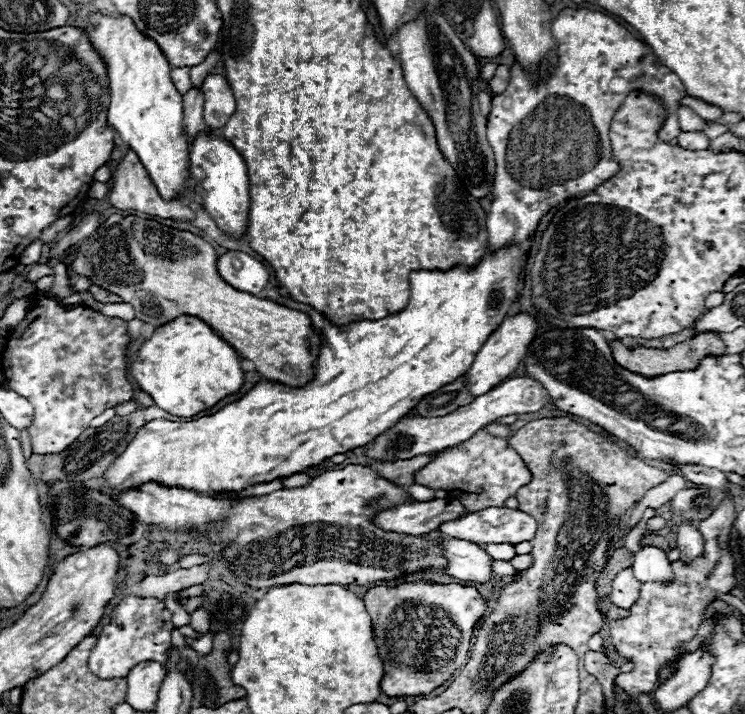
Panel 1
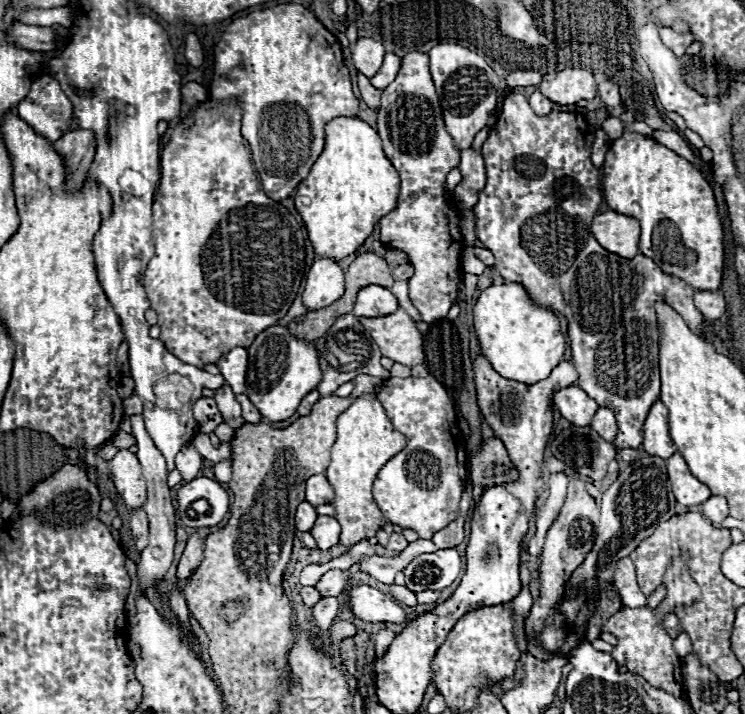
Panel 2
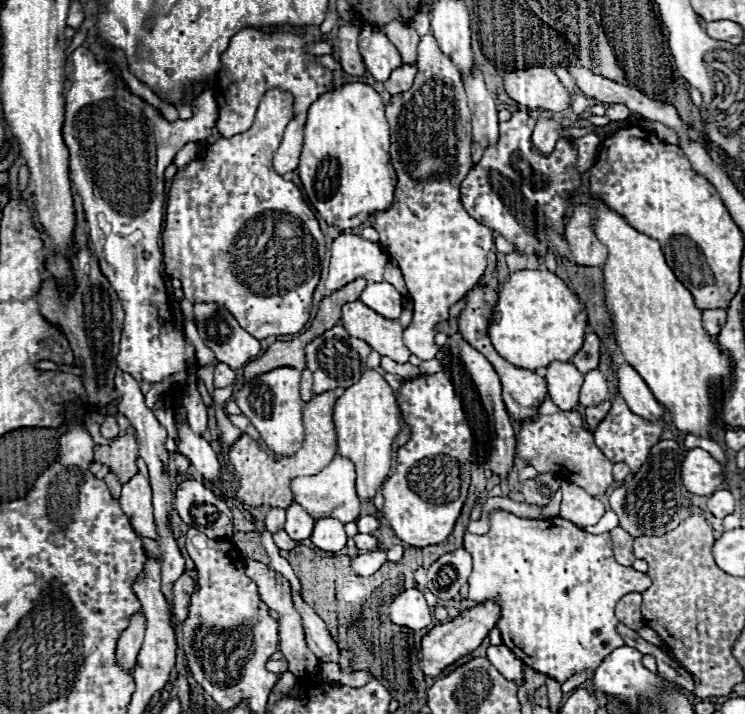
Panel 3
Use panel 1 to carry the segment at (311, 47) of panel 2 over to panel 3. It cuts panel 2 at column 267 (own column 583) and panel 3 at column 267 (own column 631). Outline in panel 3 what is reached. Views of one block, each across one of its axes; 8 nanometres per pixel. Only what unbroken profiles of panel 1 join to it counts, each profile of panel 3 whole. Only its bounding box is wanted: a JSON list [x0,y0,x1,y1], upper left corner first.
[214,28,334,176]

